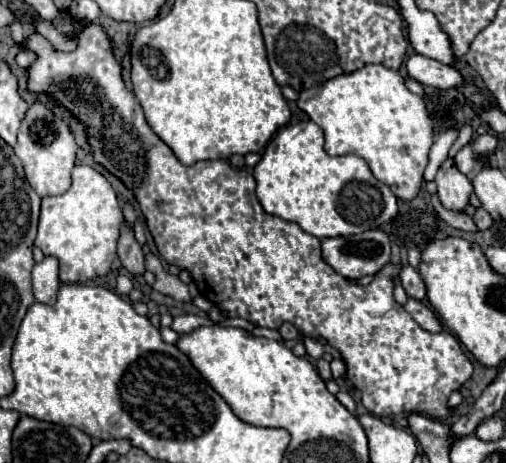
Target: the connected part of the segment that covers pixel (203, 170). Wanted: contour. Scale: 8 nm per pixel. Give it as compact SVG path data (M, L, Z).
M87 24L85 30L77 36L77 50L75 50L75 52L69 52L69 54L65 54L65 52L55 52L53 46L51 46L41 34L37 34L37 32L31 34L31 36L23 42L23 48L33 50L33 52L39 56L37 62L27 70L27 86L29 86L29 90L31 90L31 92L47 92L47 94L51 94L51 96L57 100L57 104L63 104L63 106L65 106L67 110L71 110L81 122L87 124L89 144L91 144L91 148L93 148L95 160L97 160L99 164L103 164L111 174L119 176L119 178L137 194L137 200L139 200L139 206L141 206L141 210L143 210L147 228L149 228L149 232L153 234L153 240L155 240L155 244L157 244L159 254L161 254L169 264L175 264L175 266L179 266L179 268L183 268L183 270L189 270L191 276L193 276L193 280L195 280L195 284L199 286L199 290L203 292L203 296L205 296L209 302L213 302L217 308L221 308L221 312L227 314L229 318L241 316L241 318L251 320L253 324L257 324L257 326L261 326L261 328L279 328L283 322L293 322L295 328L297 328L301 334L305 334L305 336L311 336L311 338L323 336L331 346L335 346L335 348L341 352L341 356L343 356L343 360L345 360L345 366L347 366L347 376L351 378L351 382L355 384L355 388L361 390L361 402L363 402L363 406L365 406L371 414L375 414L375 416L393 416L393 414L417 412L417 410L423 412L423 414L429 414L431 418L439 418L439 420L443 420L443 418L449 416L447 400L449 400L451 392L460 389L471 377L471 374L473 374L473 364L471 364L471 360L467 358L467 354L463 352L463 348L459 346L459 342L457 342L457 338L455 338L453 334L449 334L449 332L427 334L427 330L423 330L423 328L405 312L405 308L403 308L401 304L395 302L395 298L393 298L393 288L395 288L395 278L397 278L399 272L401 272L401 266L399 266L399 264L391 264L391 262L385 264L385 266L375 274L375 278L373 278L373 282L371 282L369 286L359 286L359 284L355 284L355 282L351 282L351 280L339 276L331 266L327 266L327 264L323 262L319 238L315 238L315 236L303 232L297 224L287 222L287 220L281 220L281 218L275 218L275 216L271 216L271 214L267 214L267 212L263 210L263 206L259 204L259 200L257 200L257 196L255 196L255 178L253 178L251 172L247 172L245 168L237 168L237 170L235 170L227 160L223 160L223 162L221 162L221 160L207 160L207 162L195 162L193 166L183 166L183 164L175 158L175 154L171 152L171 148L169 148L165 142L161 142L161 140L157 138L157 134L149 128L149 124L147 124L147 120L145 120L145 116L143 116L141 106L137 104L135 96L125 88L125 82L123 82L123 78L121 78L121 64L117 64L117 60L115 60L115 56L113 56L113 52L111 52L111 42L109 42L109 38L105 36L105 32L103 32L101 26Z

